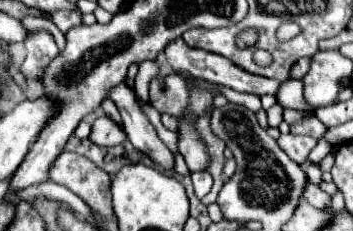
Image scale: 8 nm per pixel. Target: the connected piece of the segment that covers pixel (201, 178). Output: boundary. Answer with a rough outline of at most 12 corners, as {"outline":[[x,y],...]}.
{"outline":[[209,171],[191,173],[195,195],[201,199],[211,191]]}

